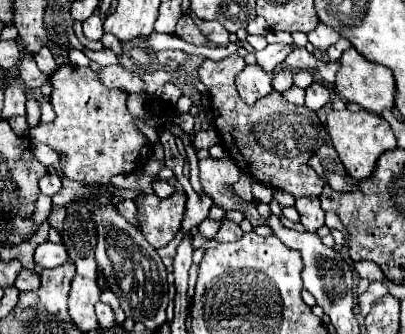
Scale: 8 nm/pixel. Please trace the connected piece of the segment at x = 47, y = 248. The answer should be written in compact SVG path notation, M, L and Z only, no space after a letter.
M43 242L35 250L35 262L41 268L55 268L67 262L67 250L63 244L53 244L53 242Z

